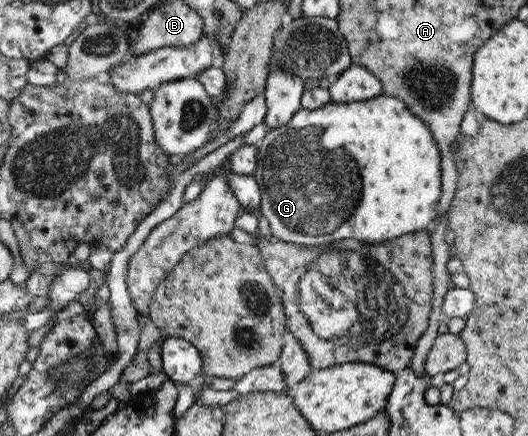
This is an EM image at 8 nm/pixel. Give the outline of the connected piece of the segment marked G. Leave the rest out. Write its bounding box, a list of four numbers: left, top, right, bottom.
[252,94,441,250]

